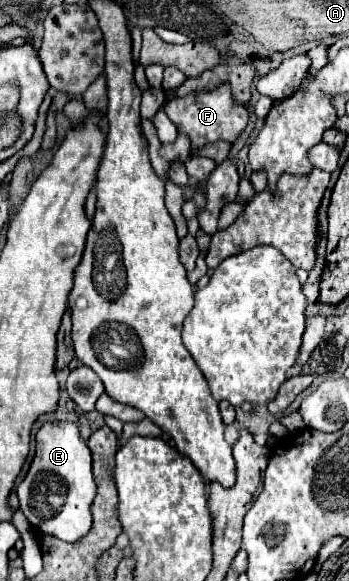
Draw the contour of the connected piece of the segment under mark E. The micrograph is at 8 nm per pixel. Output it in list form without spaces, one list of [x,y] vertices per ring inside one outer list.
[[[73,420],[45,422],[35,436],[35,456],[27,476],[17,486],[19,506],[29,524],[45,534],[55,534],[65,542],[75,542],[91,528],[91,502],[95,498],[95,480],[91,474],[91,452],[79,436]]]

